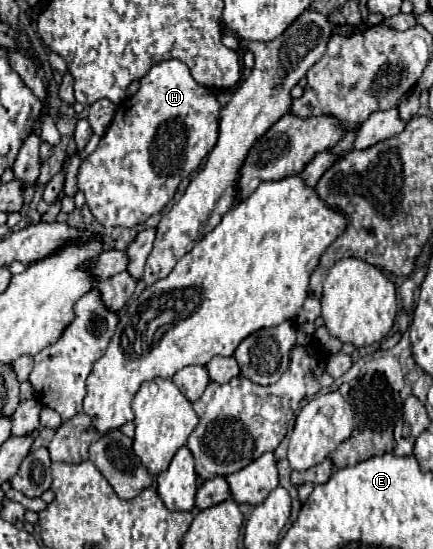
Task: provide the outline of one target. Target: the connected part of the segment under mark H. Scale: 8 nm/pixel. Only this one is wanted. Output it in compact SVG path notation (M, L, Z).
M169 59L153 65L141 79L139 91L117 105L105 137L79 167L77 187L83 191L85 205L91 209L97 223L103 227L135 227L159 213L173 199L181 179L195 171L201 159L215 147L219 133L219 111L221 105L217 97L191 77L189 67L183 61Z

